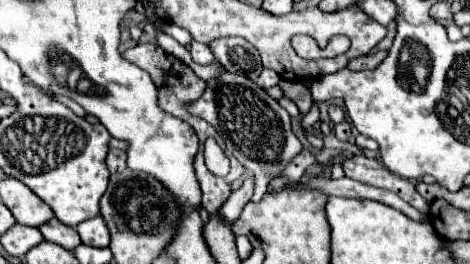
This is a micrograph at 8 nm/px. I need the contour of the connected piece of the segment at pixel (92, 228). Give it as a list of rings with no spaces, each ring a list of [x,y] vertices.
[[[101,216],[85,220],[77,226],[77,232],[81,236],[81,240],[89,246],[107,246],[109,244],[109,232],[105,226],[105,220]]]

